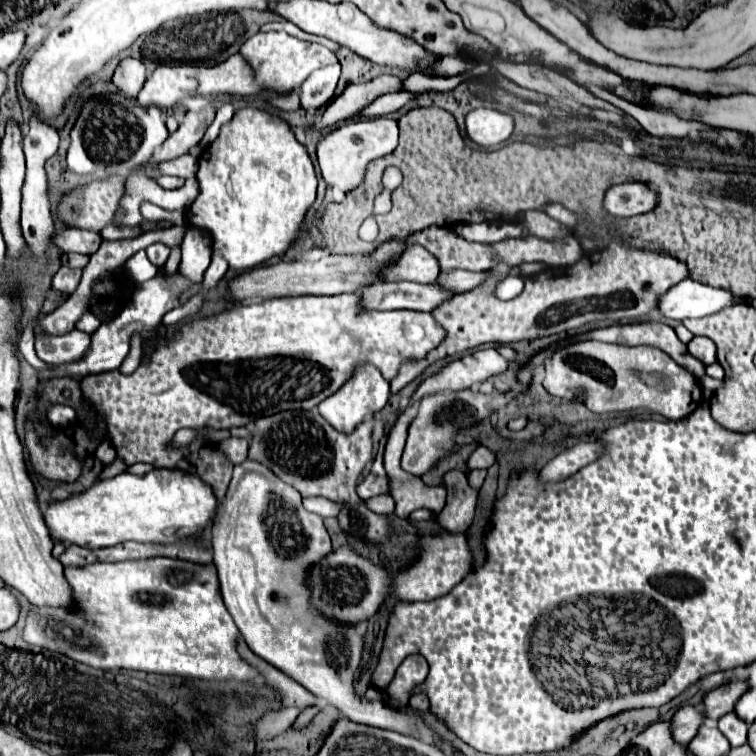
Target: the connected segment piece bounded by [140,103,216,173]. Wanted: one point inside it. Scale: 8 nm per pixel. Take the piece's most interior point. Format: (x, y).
(192, 129)

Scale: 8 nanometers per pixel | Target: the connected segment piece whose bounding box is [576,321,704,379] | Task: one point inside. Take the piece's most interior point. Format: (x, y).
(653, 333)

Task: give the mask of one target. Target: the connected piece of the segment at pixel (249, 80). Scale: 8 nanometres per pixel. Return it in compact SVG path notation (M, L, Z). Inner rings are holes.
M232 55L226 61L214 65L214 67L196 67L196 65L158 65L156 71L146 79L144 87L138 93L138 103L148 107L148 105L158 105L158 107L172 107L184 97L192 95L218 95L218 93L228 93L234 97L246 97L260 93L262 87L258 85L254 77L252 65L240 55Z

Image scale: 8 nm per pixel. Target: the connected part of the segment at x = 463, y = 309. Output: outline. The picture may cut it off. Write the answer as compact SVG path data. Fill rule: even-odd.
M612 241L606 249L584 255L584 259L580 259L572 267L548 267L538 275L526 277L526 287L514 301L500 301L494 295L496 285L508 275L510 265L498 261L488 271L490 277L484 283L476 285L472 291L452 295L448 301L432 309L432 317L444 327L446 337L424 359L406 361L400 365L398 375L390 381L392 393L398 393L434 361L446 359L454 353L462 353L484 343L514 343L522 339L536 339L578 329L584 323L592 323L596 319L620 323L628 317L634 319L638 315L650 313L652 309L656 309L658 297L662 293L688 277L686 265L678 259L662 253L628 249L620 241Z

